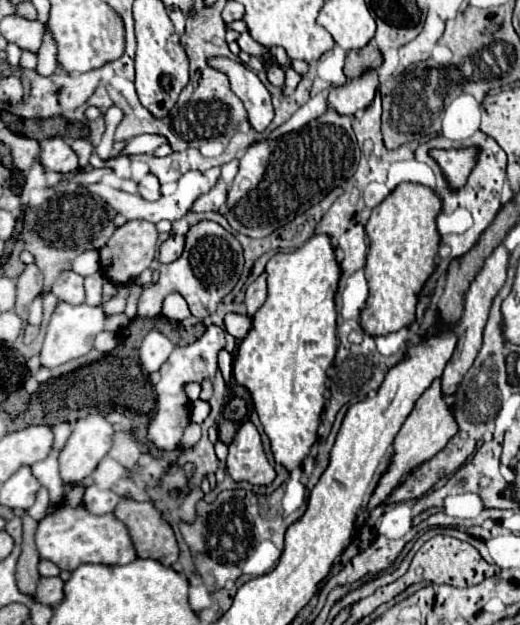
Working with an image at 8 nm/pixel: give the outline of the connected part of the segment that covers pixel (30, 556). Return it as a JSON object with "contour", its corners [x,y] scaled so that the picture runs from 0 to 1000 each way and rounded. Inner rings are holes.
{"contour":[[[56,822],[44,826],[44,880],[33,899],[33,938],[44,950],[63,954],[67,938],[75,928],[75,883],[67,877],[67,848],[71,848],[71,832],[63,832]]]}

